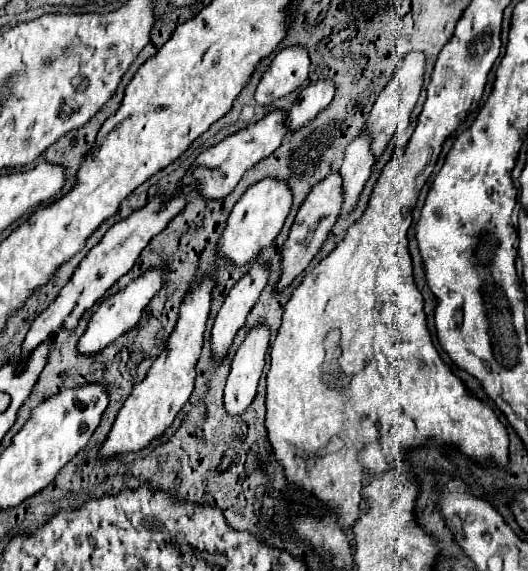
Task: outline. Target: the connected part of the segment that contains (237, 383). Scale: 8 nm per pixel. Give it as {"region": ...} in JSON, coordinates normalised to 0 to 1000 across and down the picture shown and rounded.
{"region":[[[483,573],[456,601],[422,688],[422,709],[434,727],[460,727],[475,709],[502,639],[506,604],[509,580],[502,573]]]}

